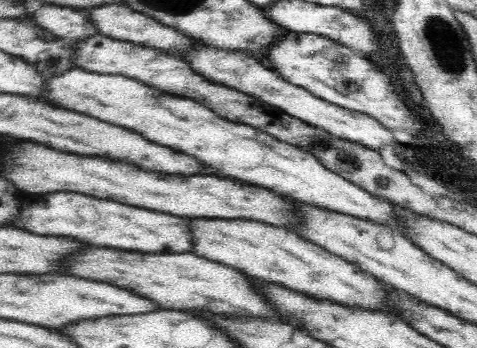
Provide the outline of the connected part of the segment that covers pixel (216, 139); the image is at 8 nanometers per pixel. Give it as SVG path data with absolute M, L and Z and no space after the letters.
M80 67L62 76L46 78L46 88L46 96L54 101L52 105L134 129L148 141L198 158L222 177L269 189L302 205L355 217L374 225L398 228L398 214L394 212L393 203L346 181L324 167L311 153L278 141L249 125L222 121L190 99L166 95L124 76L86 72Z

